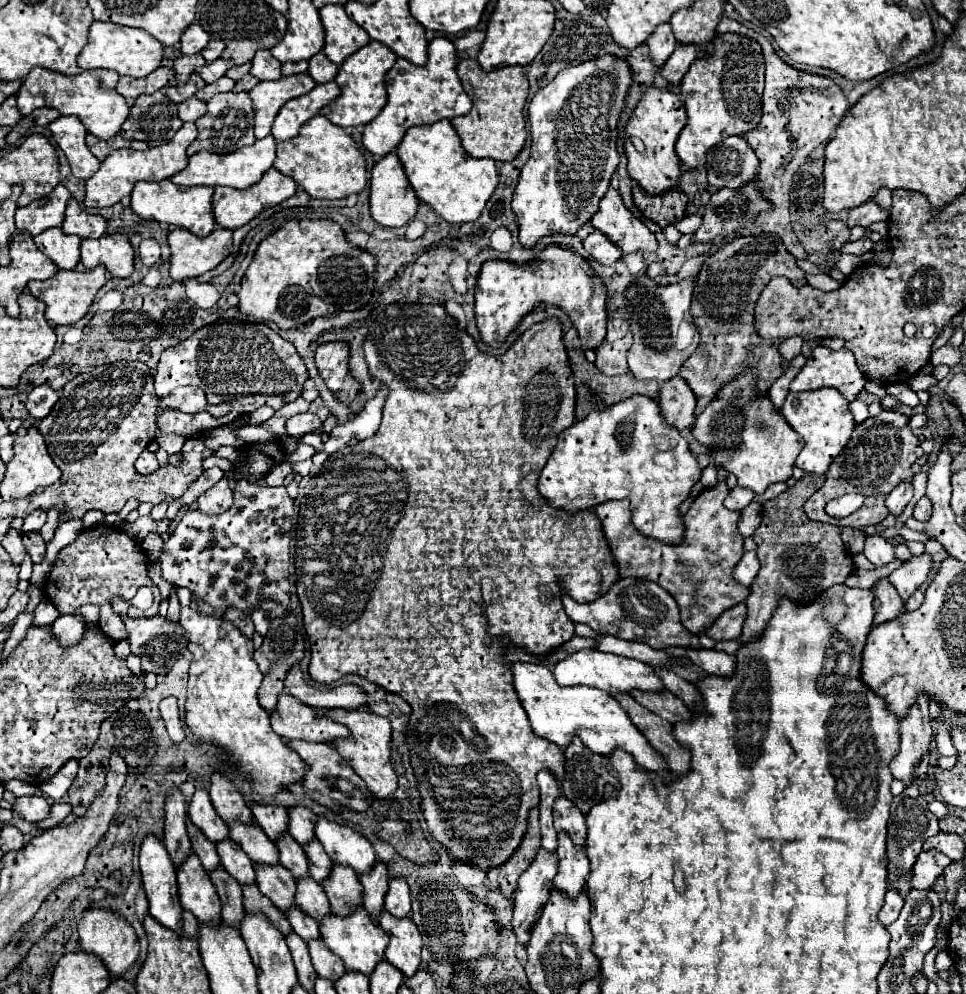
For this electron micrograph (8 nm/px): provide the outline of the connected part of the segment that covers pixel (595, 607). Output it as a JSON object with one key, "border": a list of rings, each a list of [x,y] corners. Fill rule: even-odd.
{"border":[[[622,577],[612,583],[610,591],[606,591],[592,603],[576,603],[564,591],[564,585],[562,583],[558,583],[558,585],[562,589],[562,601],[564,601],[566,615],[574,623],[590,625],[596,633],[614,635],[614,637],[626,639],[626,641],[642,641],[654,649],[664,649],[668,645],[700,647],[698,637],[684,629],[680,615],[678,615],[676,601],[672,599],[672,595],[668,591],[658,587],[658,583],[652,583],[652,581],[640,579],[640,577]]]}

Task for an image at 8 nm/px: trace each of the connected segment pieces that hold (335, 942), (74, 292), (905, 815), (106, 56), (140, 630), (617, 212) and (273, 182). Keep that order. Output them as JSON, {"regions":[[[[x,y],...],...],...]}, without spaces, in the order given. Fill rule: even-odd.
{"regions":[[[[362,907],[358,911],[354,911],[354,915],[350,915],[350,917],[328,915],[320,923],[320,933],[322,933],[322,941],[328,945],[328,949],[342,959],[344,967],[348,971],[358,971],[362,975],[372,975],[374,967],[384,959],[384,951],[388,947],[388,935],[382,931],[382,927],[378,923],[374,923],[368,917],[368,913]]],[[[94,267],[94,269],[84,269],[84,271],[78,271],[78,269],[64,271],[64,269],[60,269],[52,279],[32,281],[26,287],[34,297],[38,297],[46,303],[46,319],[52,325],[72,325],[88,313],[90,303],[94,301],[98,289],[106,281],[108,281],[106,279],[106,267]]],[[[896,795],[890,807],[890,823],[888,823],[888,883],[890,887],[898,889],[902,897],[908,895],[912,889],[910,877],[912,877],[912,865],[922,851],[922,843],[936,835],[940,831],[936,815],[928,811],[928,803],[922,797],[908,797],[908,795]]],[[[94,21],[88,31],[88,43],[78,55],[78,65],[82,69],[114,69],[118,75],[130,75],[138,79],[146,77],[150,71],[160,67],[162,51],[164,45],[142,29]]],[[[164,617],[128,619],[126,631],[132,655],[142,659],[146,673],[166,675],[186,651],[186,631],[180,623],[168,623]]],[[[610,187],[600,201],[596,215],[592,215],[590,219],[590,225],[608,235],[608,239],[614,241],[624,251],[624,255],[640,249],[656,251],[658,247],[658,241],[652,231],[626,209],[618,189],[614,187]]],[[[268,169],[264,173],[264,177],[252,185],[250,189],[232,189],[232,187],[214,187],[214,197],[212,197],[212,207],[214,207],[214,217],[216,223],[224,229],[238,229],[242,225],[246,225],[250,219],[254,219],[256,215],[260,215],[264,211],[264,207],[272,207],[282,203],[284,199],[292,197],[296,193],[296,183],[294,179],[288,179],[284,173],[280,173],[278,169]]]]}

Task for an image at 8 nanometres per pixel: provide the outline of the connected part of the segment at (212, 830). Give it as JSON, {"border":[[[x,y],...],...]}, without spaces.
{"border":[[[198,789],[194,793],[188,805],[188,817],[212,843],[220,843],[228,839],[228,825],[216,815],[216,809],[212,807],[212,801],[208,799],[206,789]]]}

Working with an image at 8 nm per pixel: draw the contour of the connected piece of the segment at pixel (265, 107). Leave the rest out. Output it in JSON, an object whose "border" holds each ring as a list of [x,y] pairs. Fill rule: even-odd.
{"border":[[[308,73],[288,75],[276,81],[260,81],[252,91],[252,105],[254,105],[254,133],[256,139],[264,139],[270,133],[270,125],[278,113],[278,109],[314,87],[314,79]]]}

